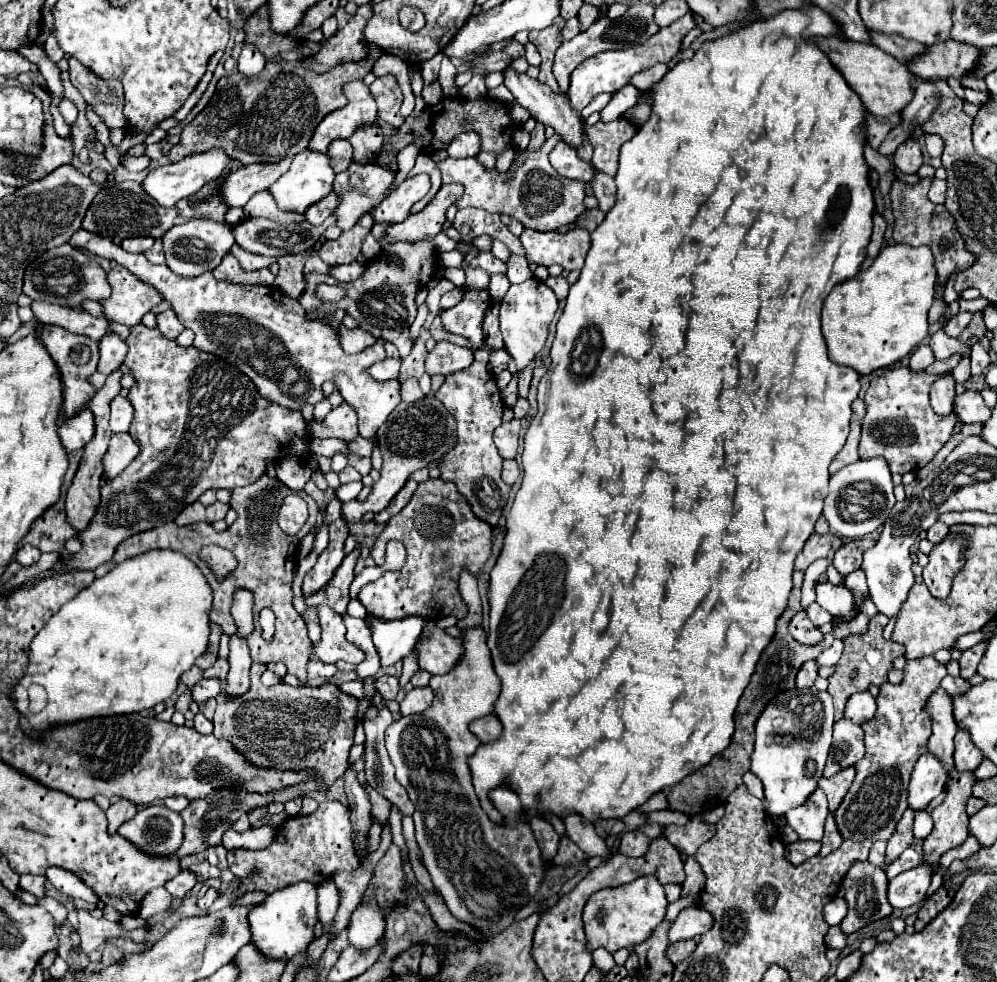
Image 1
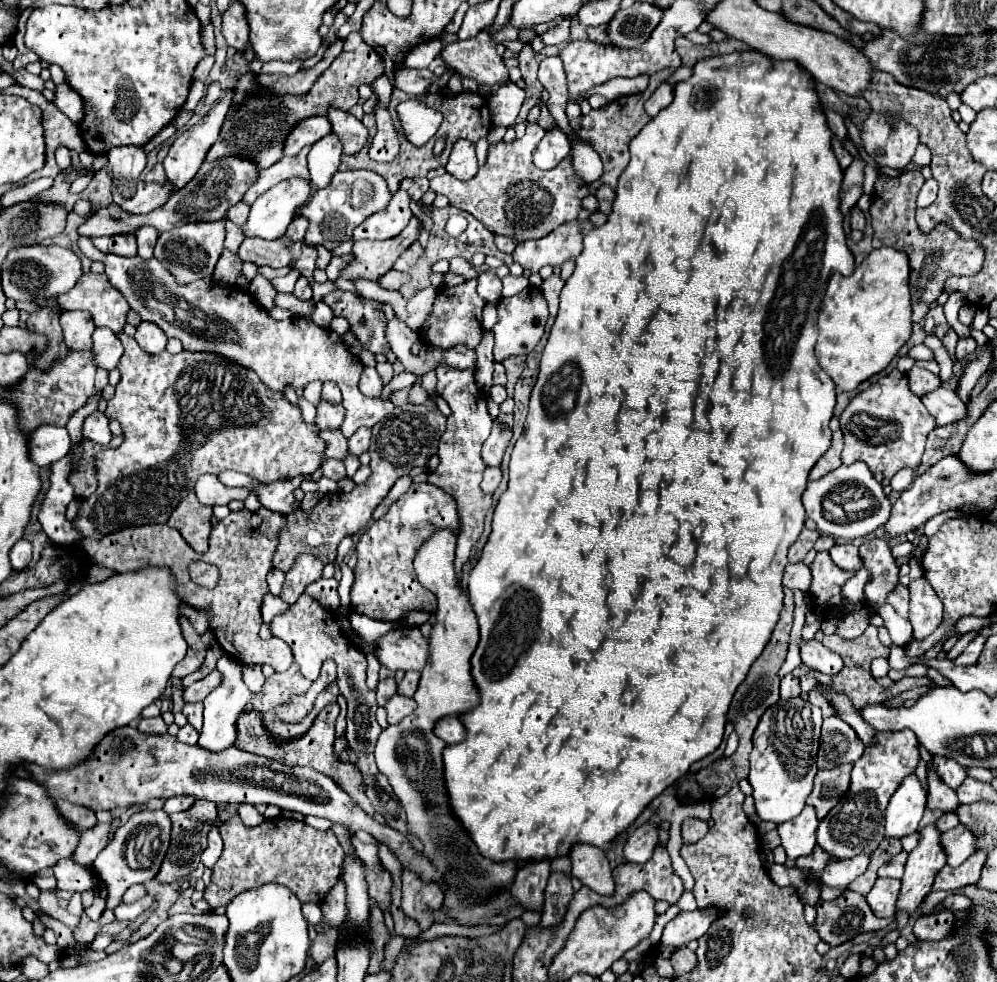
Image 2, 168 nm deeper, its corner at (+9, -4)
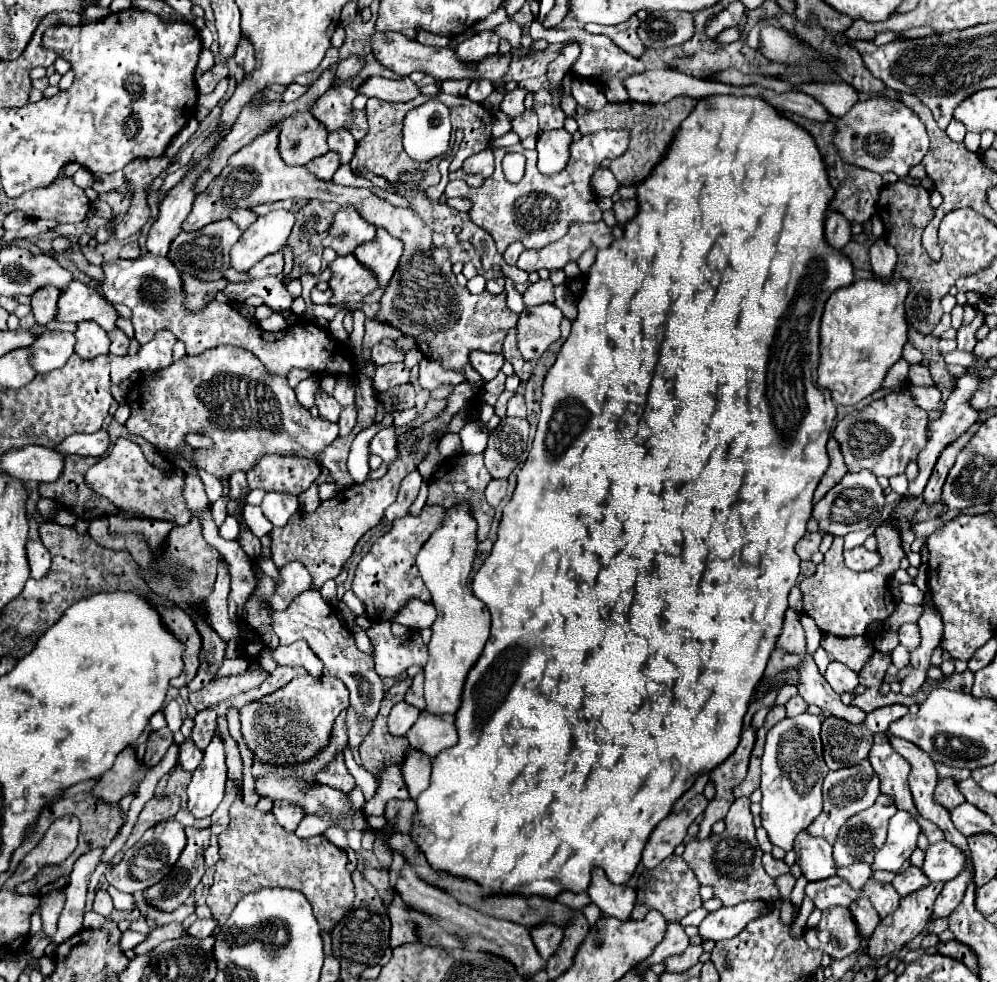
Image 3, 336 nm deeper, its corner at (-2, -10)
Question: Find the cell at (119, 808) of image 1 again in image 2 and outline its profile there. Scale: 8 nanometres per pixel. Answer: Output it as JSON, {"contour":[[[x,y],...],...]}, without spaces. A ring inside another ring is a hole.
{"contour":[[[98,824],[94,826],[94,830],[86,830],[80,836],[80,842],[72,854],[72,862],[80,866],[92,866],[94,858],[98,856],[100,850],[104,850],[108,842],[108,830],[110,830],[110,824]]]}

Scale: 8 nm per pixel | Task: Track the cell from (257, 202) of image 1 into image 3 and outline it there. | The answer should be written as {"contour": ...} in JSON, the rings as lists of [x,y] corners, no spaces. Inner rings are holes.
{"contour":[[[237,210],[237,212],[231,214],[231,220],[233,220],[241,230],[245,230],[249,224],[253,224],[253,222],[257,220],[257,214],[251,212],[251,210]]]}

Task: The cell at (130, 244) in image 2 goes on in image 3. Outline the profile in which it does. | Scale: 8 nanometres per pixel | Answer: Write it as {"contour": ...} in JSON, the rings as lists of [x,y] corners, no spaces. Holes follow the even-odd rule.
{"contour":[[[129,240],[119,252],[119,258],[139,258],[139,256],[141,256],[141,248],[137,240]]]}

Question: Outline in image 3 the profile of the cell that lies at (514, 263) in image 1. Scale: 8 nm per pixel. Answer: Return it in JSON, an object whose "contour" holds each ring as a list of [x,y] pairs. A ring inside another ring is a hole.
{"contour":[[[537,280],[535,284],[529,284],[527,290],[523,292],[523,302],[525,302],[525,306],[553,302],[553,282],[551,280]]]}

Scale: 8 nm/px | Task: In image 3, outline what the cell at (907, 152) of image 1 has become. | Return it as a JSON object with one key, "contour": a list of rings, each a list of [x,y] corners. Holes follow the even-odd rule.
{"contour":[[[869,98],[865,102],[857,102],[837,124],[835,146],[841,152],[845,162],[851,162],[861,168],[869,168],[873,172],[895,172],[899,178],[907,176],[907,172],[917,166],[927,150],[929,150],[929,136],[919,120],[919,116],[909,110],[897,98]]]}

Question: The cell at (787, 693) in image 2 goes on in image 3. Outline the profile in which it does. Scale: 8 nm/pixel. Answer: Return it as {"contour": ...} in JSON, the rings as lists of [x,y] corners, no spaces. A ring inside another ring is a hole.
{"contour":[[[797,694],[797,696],[793,696],[787,704],[785,704],[785,708],[787,708],[787,716],[799,716],[801,712],[805,712],[807,710],[807,704],[801,700],[801,696]]]}

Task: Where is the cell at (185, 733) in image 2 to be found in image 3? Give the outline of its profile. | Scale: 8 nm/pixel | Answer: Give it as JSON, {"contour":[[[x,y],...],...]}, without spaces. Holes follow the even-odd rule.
{"contour":[[[185,740],[185,742],[181,744],[181,750],[179,750],[179,764],[183,766],[183,770],[193,772],[193,770],[199,766],[201,758],[203,758],[203,752],[193,744],[193,740]]]}

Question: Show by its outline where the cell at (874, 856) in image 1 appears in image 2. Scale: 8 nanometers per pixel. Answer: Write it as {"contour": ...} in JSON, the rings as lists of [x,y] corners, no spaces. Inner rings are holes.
{"contour":[[[860,854],[858,858],[828,864],[824,868],[824,874],[820,880],[832,888],[846,888],[854,878],[858,878],[858,874],[862,874],[862,870],[866,870],[868,862],[870,862],[870,858]]]}

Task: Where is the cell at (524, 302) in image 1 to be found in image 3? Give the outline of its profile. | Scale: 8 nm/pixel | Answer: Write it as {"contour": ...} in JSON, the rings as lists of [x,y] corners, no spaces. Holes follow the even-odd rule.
{"contour":[[[555,304],[529,306],[519,314],[517,330],[517,348],[525,360],[533,360],[561,336],[559,322],[563,312]]]}

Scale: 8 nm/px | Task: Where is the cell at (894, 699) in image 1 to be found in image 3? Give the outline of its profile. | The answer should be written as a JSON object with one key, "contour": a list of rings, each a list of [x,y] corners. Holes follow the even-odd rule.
{"contour":[[[879,794],[879,798],[875,800],[875,804],[871,808],[851,816],[847,820],[847,824],[841,826],[841,830],[837,834],[837,842],[833,846],[833,858],[837,860],[837,866],[847,866],[847,864],[855,864],[855,862],[873,864],[873,856],[877,854],[877,848],[881,848],[885,844],[885,832],[889,826],[889,818],[895,812],[897,812],[897,806],[893,804],[893,798]]]}

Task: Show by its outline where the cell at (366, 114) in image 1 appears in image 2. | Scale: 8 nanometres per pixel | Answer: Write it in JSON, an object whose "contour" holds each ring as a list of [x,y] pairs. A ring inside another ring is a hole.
{"contour":[[[324,116],[318,118],[304,118],[302,122],[298,122],[290,134],[286,136],[284,142],[284,156],[296,156],[300,152],[300,148],[304,146],[312,146],[314,142],[318,142],[322,136],[330,134],[330,122]]]}

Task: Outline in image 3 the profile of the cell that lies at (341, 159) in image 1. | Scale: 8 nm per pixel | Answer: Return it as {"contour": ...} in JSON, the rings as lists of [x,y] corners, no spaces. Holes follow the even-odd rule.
{"contour":[[[349,130],[331,132],[327,138],[327,144],[329,144],[331,152],[337,152],[341,156],[341,164],[349,164],[355,154],[355,148],[357,148],[357,142]]]}

